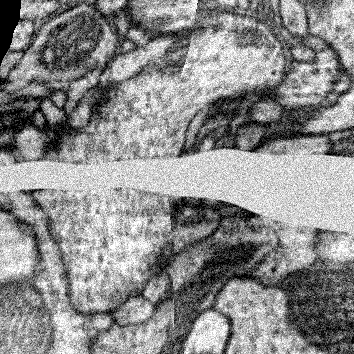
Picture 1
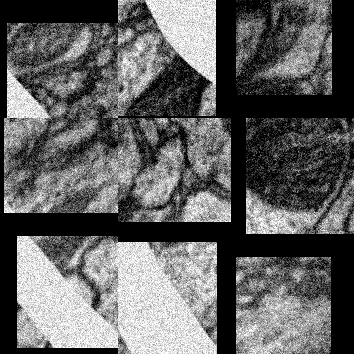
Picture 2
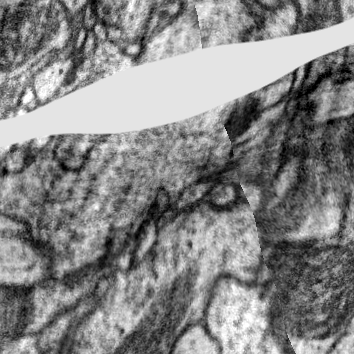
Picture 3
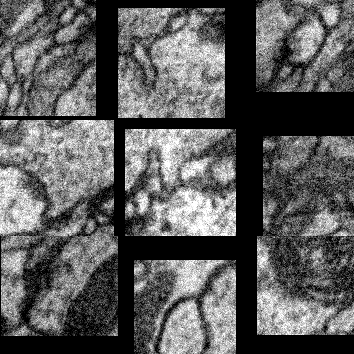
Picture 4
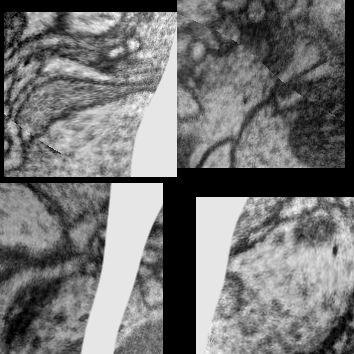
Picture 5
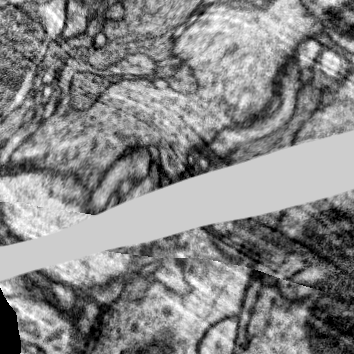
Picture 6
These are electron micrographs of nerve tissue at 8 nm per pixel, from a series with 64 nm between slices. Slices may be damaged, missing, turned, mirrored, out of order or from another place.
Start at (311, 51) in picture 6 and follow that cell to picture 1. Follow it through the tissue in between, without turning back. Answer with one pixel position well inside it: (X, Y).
(311, 80)

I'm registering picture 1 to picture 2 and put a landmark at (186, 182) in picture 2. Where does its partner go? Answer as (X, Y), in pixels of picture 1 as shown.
(347, 81)

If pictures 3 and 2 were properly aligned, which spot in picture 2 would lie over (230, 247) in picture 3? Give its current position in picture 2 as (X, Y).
(114, 191)

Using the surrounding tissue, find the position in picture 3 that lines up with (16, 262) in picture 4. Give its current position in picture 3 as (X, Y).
(36, 340)

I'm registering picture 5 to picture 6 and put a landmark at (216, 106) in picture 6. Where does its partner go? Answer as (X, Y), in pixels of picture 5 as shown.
(267, 338)

